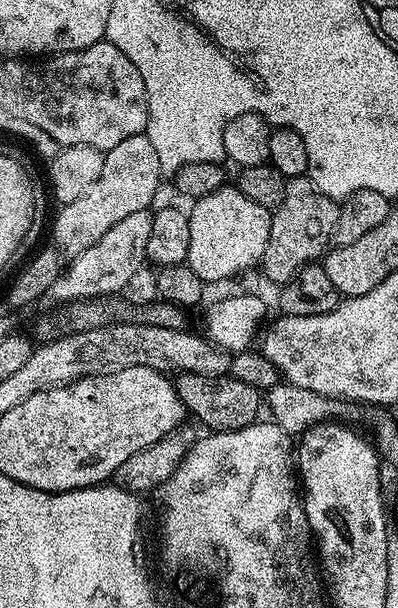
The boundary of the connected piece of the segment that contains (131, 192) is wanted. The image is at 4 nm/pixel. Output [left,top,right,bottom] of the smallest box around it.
[56,133,162,255]

